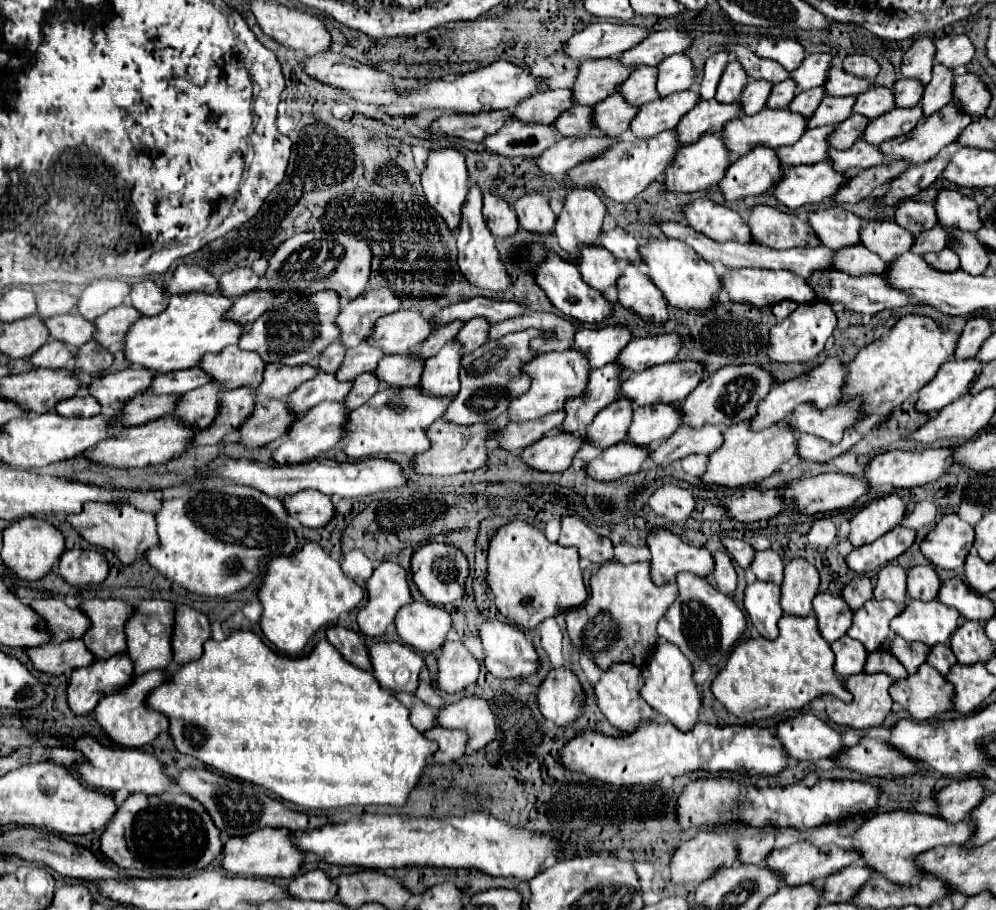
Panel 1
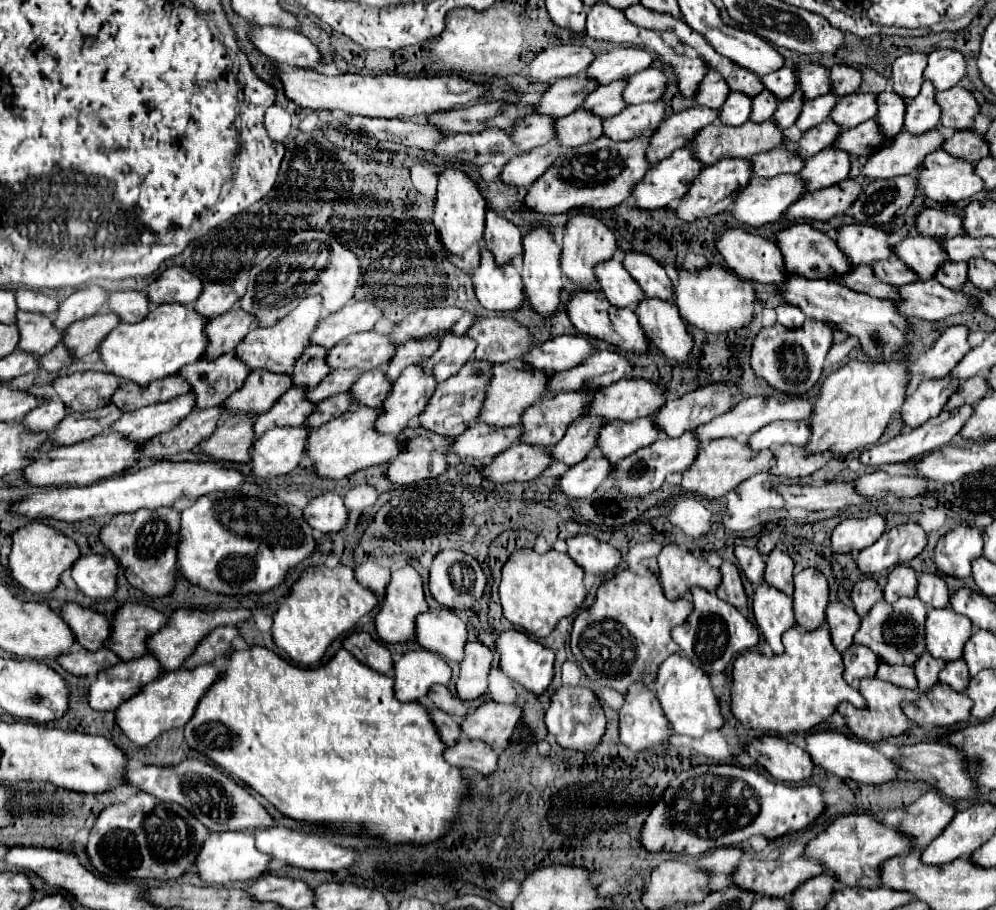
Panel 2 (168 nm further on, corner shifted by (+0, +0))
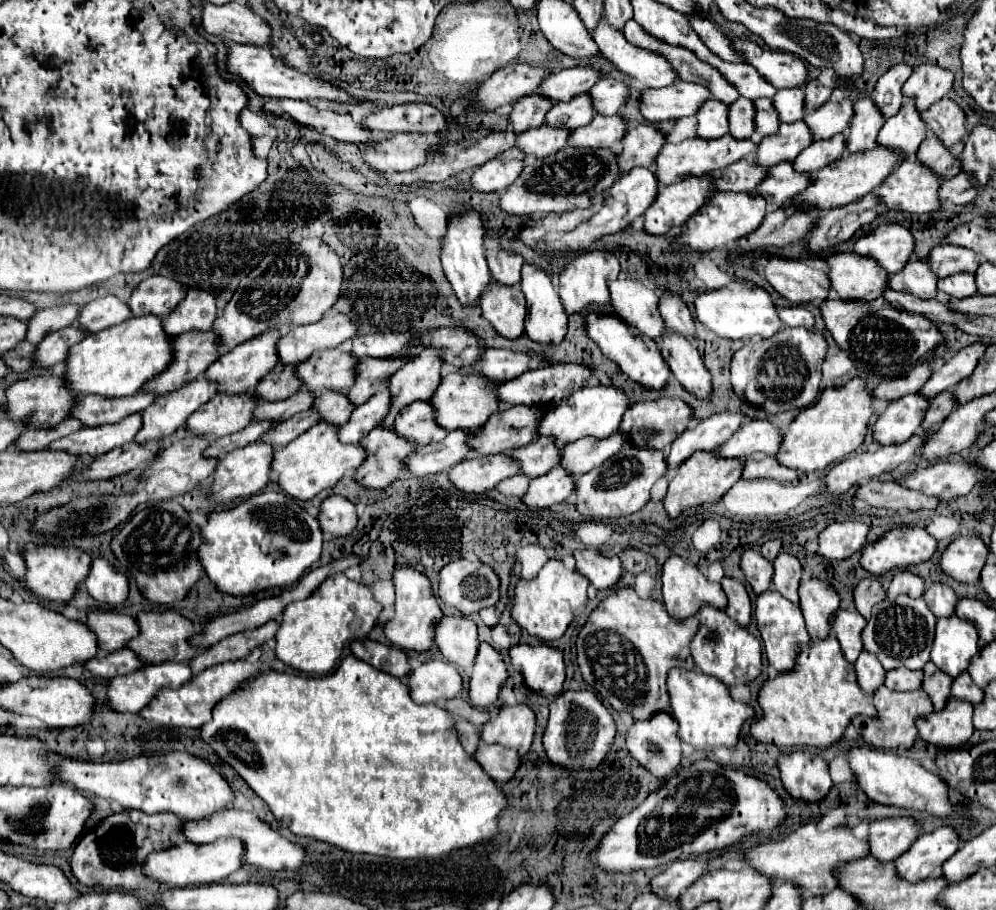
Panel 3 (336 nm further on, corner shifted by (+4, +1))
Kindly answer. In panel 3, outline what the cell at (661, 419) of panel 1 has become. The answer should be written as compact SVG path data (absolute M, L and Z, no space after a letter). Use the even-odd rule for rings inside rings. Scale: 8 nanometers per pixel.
M614 433L608 439L594 439L594 437L582 437L580 441L574 441L572 445L566 445L560 455L560 465L572 475L584 475L594 467L600 467L606 459L616 455L622 445L626 445L626 437L622 433Z

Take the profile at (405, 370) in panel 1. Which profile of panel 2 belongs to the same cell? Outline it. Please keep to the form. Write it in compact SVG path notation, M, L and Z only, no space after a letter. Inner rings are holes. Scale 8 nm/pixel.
M370 370L368 374L362 374L354 386L350 388L354 394L354 400L366 406L382 406L384 398L388 398L388 390L392 390L392 382L384 378L384 370Z

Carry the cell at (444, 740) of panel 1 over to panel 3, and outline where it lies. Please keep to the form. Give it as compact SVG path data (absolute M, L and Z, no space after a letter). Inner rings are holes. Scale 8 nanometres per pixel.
M482 743L476 751L476 761L498 783L508 783L510 779L514 779L514 773L518 771L522 757L516 753L516 749Z

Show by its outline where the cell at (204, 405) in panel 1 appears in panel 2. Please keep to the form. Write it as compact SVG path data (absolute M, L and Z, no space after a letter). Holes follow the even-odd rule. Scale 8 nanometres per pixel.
M182 394L180 398L172 398L172 402L156 402L156 406L144 406L140 410L134 410L132 414L124 414L112 430L126 434L128 438L136 440L150 440L152 434L162 434L166 430L172 430L176 422L182 422L188 418L188 414L194 410L196 394Z

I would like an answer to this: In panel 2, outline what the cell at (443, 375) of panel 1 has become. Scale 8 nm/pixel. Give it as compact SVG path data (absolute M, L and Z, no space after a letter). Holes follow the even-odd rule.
M422 364L408 366L392 384L392 392L382 404L384 414L378 418L376 428L384 434L402 432L408 420L424 410L428 398L432 398L432 390L436 390L436 378L432 378Z

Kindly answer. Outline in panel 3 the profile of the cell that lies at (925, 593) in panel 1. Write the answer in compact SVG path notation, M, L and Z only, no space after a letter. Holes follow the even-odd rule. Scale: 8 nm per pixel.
M932 583L924 593L926 605L936 613L936 617L952 617L956 609L958 595L944 583Z

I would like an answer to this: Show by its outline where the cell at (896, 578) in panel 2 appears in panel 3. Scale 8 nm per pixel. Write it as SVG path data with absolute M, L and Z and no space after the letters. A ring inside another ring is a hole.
M898 571L890 583L888 599L896 599L898 595L910 595L910 597L922 597L926 589L926 583L922 577L910 573L910 571Z

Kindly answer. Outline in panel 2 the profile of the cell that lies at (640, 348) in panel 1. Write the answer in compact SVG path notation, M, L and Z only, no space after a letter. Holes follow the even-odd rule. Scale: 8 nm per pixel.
M600 350L580 366L554 374L550 390L578 390L580 386L596 390L600 386L610 386L612 382L628 378L628 374L632 374L632 366L634 364L624 352Z

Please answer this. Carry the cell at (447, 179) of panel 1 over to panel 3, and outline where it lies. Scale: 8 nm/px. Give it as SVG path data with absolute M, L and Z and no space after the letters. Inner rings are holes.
M470 211L470 213L462 213L460 217L450 219L450 225L448 225L448 231L442 243L442 267L444 267L446 279L450 281L454 295L464 307L478 305L482 293L492 283L486 257L484 257L482 237L484 237L484 227L482 227L480 215L476 211Z

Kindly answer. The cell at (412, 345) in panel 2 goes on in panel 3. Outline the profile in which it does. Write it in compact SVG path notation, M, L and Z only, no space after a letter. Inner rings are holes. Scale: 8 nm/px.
M360 359L356 363L356 383L348 391L348 399L352 401L352 405L362 405L364 401L368 401L378 391L378 387L406 361L408 359Z

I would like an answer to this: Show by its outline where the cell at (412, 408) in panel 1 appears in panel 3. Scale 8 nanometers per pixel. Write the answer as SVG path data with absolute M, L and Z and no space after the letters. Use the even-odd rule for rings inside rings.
M316 423L286 447L274 451L272 473L276 473L276 483L282 487L282 491L286 491L294 499L308 501L320 491L332 489L344 475L350 475L356 471L356 467L360 467L366 457L364 449L360 449L360 445L342 445L336 431L338 427L334 425Z

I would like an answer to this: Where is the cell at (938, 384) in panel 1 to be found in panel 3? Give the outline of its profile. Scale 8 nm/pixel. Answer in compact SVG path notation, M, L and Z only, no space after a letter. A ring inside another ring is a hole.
M912 393L896 401L890 401L888 409L878 417L872 427L872 439L878 445L894 445L908 441L920 427L920 421L928 409L928 399Z

